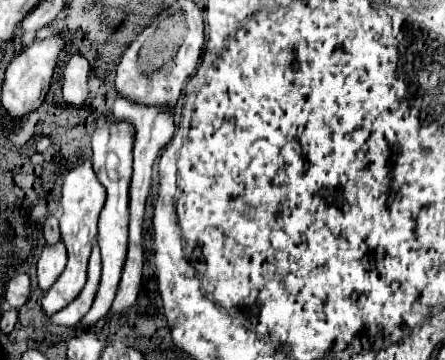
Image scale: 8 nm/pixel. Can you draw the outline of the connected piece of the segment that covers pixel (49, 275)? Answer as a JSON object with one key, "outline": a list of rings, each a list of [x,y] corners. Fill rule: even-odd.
{"outline":[[[59,240],[57,244],[43,246],[43,252],[37,260],[37,280],[43,292],[47,292],[47,288],[51,288],[51,284],[59,278],[65,264],[67,264],[67,250],[63,240]]]}

